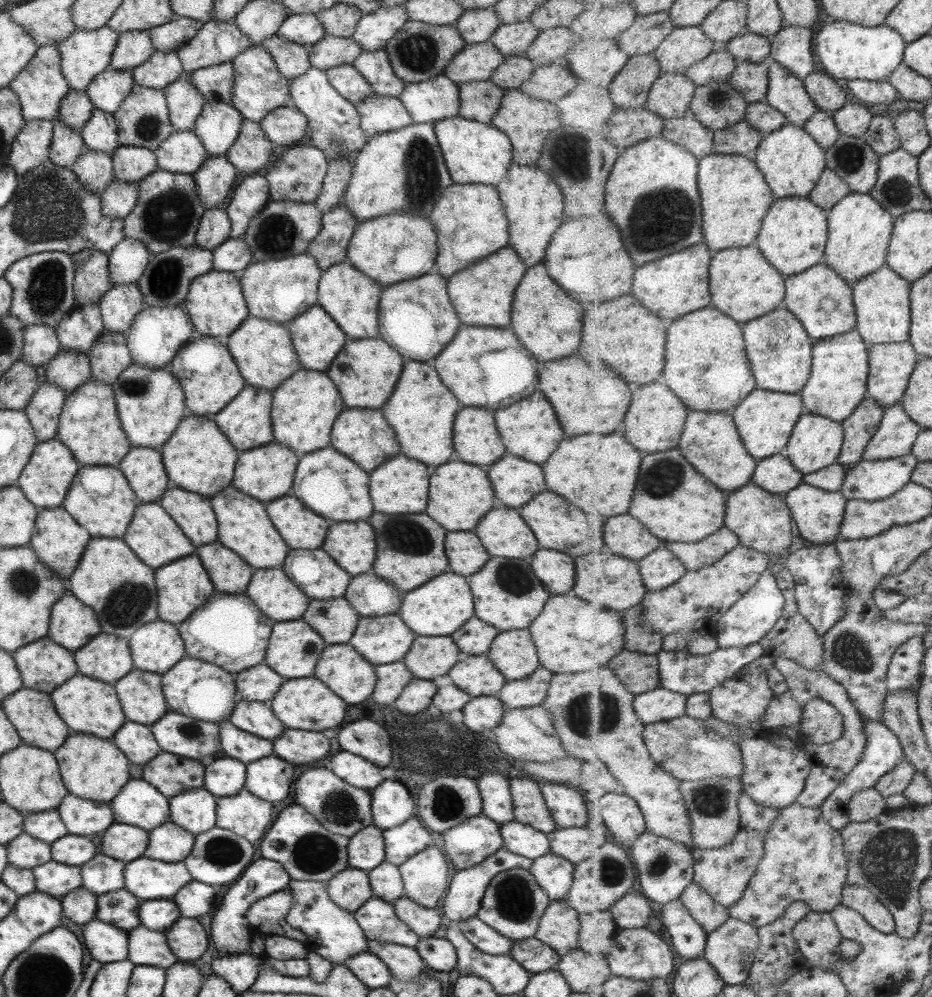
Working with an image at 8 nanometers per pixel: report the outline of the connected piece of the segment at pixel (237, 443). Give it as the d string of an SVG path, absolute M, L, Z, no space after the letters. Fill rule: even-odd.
M245 385L223 408L210 416L223 436L238 452L257 448L273 442L272 426L269 418L271 391Z

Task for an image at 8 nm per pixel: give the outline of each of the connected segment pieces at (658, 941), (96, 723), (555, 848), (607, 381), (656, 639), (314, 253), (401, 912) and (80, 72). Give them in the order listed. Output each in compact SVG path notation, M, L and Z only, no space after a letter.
M647 928L619 929L616 942L612 951L607 952L607 957L613 975L633 980L669 979L669 974L675 970L673 948L661 936Z
M80 673L54 688L49 693L49 698L53 702L57 716L70 733L89 734L111 740L117 729L126 722L113 684L101 682Z
M588 818L586 824L581 828L555 829L553 832L546 834L546 837L549 843L549 852L568 860L574 865L585 860L587 855L592 855L596 850L601 853L605 843L610 840L609 830L604 821L593 820L592 818Z
M571 356L541 364L541 368L537 368L537 376L539 376L539 390L553 406L557 422L565 436L615 432L631 406L633 392L629 384L607 364L593 364L593 362L583 364L581 358Z
M643 604L625 612L624 624L627 629L626 649L655 655L664 650L664 636L645 625Z
M343 202L322 215L320 232L309 242L306 250L322 271L346 260L346 248L356 224Z
M405 896L392 901L391 905L395 916L419 938L431 937L439 926L439 914L435 908L423 908Z
M103 25L97 30L75 29L69 36L57 43L60 73L70 90L85 92L93 77L109 68L110 58L117 42L118 33Z

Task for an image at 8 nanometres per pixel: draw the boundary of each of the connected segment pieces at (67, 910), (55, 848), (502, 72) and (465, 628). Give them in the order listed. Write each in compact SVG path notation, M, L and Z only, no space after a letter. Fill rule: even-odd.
M83 886L76 888L60 898L62 915L84 925L94 919L96 913L96 896L85 890Z
M66 834L50 844L50 854L55 863L80 867L97 853L93 842L87 837Z
M524 55L505 57L504 61L493 70L488 81L504 91L519 89L520 84L530 77L534 69L535 66Z
M473 616L450 634L457 649L468 655L486 655L498 630Z

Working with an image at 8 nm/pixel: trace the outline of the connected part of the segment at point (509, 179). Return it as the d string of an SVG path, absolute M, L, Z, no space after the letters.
M514 163L494 187L507 219L509 239L506 246L513 249L527 268L541 263L555 228L566 220L562 211L563 197L560 187L552 177L545 176L535 166L520 166Z

